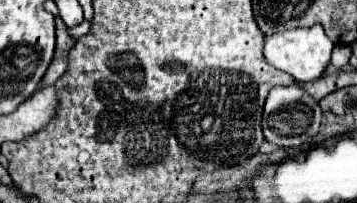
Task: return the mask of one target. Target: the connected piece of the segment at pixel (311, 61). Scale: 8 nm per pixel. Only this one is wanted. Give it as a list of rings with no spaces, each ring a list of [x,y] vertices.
[[[312,25],[312,27],[304,27],[304,29],[288,29],[284,33],[274,33],[274,35],[266,37],[264,59],[272,67],[276,67],[284,73],[290,73],[296,81],[310,83],[310,81],[318,79],[324,73],[324,69],[328,67],[332,49],[334,49],[334,43],[326,37],[324,27]]]

